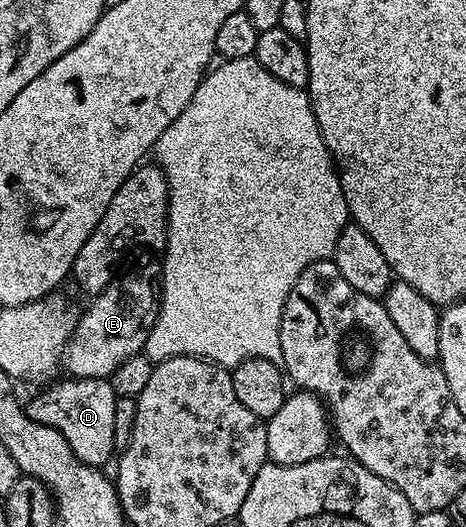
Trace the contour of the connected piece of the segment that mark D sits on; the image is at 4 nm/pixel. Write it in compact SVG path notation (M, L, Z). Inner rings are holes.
M66 378L65 383L57 383L47 388L41 395L35 395L31 400L26 400L25 410L29 418L41 425L49 425L49 429L57 429L69 441L69 449L85 465L102 468L105 461L116 454L113 441L113 409L117 398L117 390L111 384L110 378L105 379L77 379Z

